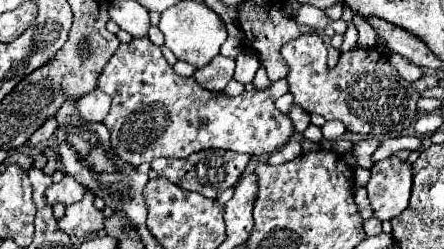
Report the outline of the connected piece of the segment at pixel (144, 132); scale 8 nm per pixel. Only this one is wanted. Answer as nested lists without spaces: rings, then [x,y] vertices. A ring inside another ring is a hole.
[[[132,38],[132,42],[120,44],[112,54],[112,58],[106,62],[98,78],[98,88],[108,96],[112,96],[112,108],[104,118],[104,126],[110,130],[110,144],[122,160],[134,166],[142,162],[152,162],[160,156],[186,158],[206,148],[222,148],[232,152],[246,152],[252,156],[264,156],[284,146],[294,134],[294,126],[290,118],[278,112],[274,106],[276,98],[288,92],[286,80],[274,82],[268,90],[242,92],[236,98],[230,98],[224,92],[210,92],[198,86],[194,78],[178,76],[172,70],[172,66],[166,64],[160,46],[152,44],[148,38]]]

